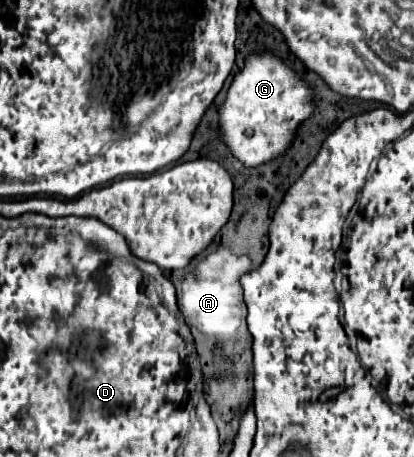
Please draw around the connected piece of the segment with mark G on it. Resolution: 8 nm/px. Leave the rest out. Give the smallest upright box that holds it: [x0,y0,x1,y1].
[219,53,311,167]

